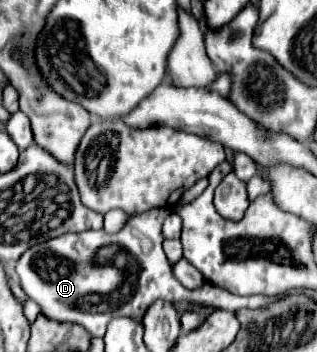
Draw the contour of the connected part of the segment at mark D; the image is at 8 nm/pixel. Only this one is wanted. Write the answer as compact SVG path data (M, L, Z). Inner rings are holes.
M157 208L157 210L149 210L145 214L137 214L133 218L129 218L125 222L125 226L115 232L115 234L107 234L105 230L87 230L87 232L79 232L79 234L63 234L57 238L51 238L49 242L41 242L29 250L25 250L25 254L21 254L21 258L17 260L17 274L21 280L21 288L25 290L25 294L29 298L33 298L39 306L41 312L53 320L59 322L73 322L73 324L81 324L91 336L105 336L107 324L113 318L133 318L133 320L141 320L145 316L145 310L155 302L155 300L165 300L165 302L189 302L193 306L209 306L209 308L223 308L223 310L239 310L239 308L261 308L267 306L271 302L281 300L281 296L235 296L229 294L227 290L221 290L219 286L213 286L211 282L203 282L203 286L199 286L197 290L189 290L185 286L181 286L181 282L177 282L177 278L171 272L171 264L161 248L163 242L163 234L161 234L161 226L163 220L167 218L169 210L165 208Z

